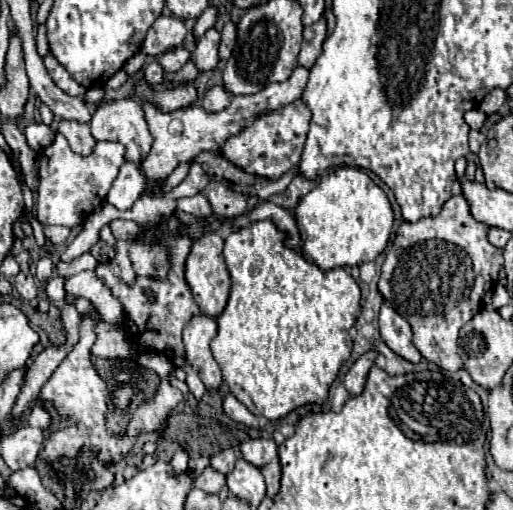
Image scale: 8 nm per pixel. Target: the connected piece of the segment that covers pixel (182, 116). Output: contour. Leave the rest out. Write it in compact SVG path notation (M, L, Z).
M298 65L288 81L272 83L270 87L266 87L254 95L232 97L232 103L220 113L206 113L200 105L188 107L188 109L178 109L174 113L162 113L162 111L154 109L152 105L144 103L144 113L146 113L150 133L154 137L154 145L152 145L152 151L148 153L148 157L140 163L142 175L146 175L148 183L160 183L174 171L174 167L178 163L194 161L194 157L202 151L220 151L222 143L226 143L226 139L230 139L232 135L238 135L238 131L246 129L250 123L254 123L254 119L258 119L258 115L270 113L278 107L284 107L284 105L296 101L302 95L306 83L308 83L308 69Z

